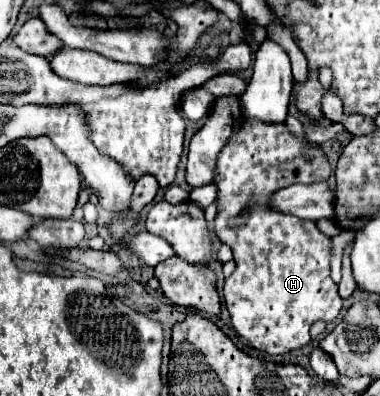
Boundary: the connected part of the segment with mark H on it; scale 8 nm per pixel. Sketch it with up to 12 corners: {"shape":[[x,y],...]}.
{"shape":[[245,121],[219,153],[235,331],[271,355],[341,311],[331,239],[269,209],[327,181],[315,143]]}

